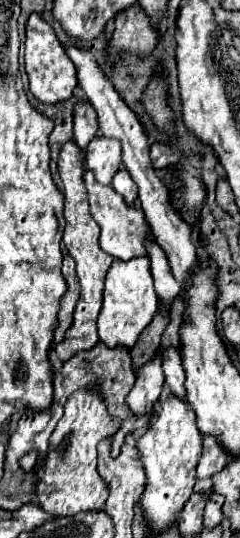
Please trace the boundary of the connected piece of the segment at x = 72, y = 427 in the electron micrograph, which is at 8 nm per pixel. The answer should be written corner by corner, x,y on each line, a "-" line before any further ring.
76,391
68,399
64,415
50,435
48,457
36,485
38,505
42,505
44,511
50,511
50,515
76,515
80,511
100,511
104,507
106,487
96,469
96,445
100,439
114,434
120,423
121,420
108,415
106,403
98,391

